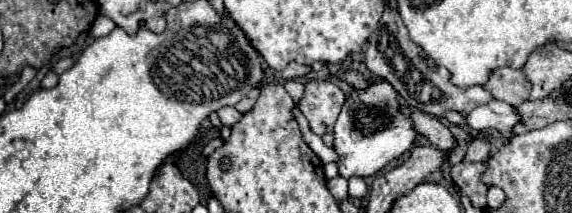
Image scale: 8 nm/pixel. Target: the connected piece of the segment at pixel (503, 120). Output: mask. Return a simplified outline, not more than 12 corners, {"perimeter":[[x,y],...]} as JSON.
{"perimeter":[[492,101],[466,115],[474,131],[496,129],[512,139],[516,107]]}

